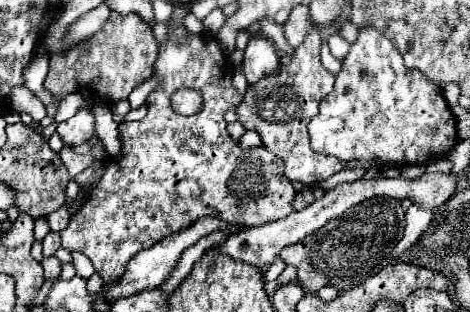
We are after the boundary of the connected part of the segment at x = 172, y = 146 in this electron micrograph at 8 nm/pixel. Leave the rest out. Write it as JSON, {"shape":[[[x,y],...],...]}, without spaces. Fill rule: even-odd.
{"shape":[[[170,23],[170,39],[168,39],[168,43],[160,45],[160,53],[158,53],[158,59],[156,59],[156,63],[154,63],[154,73],[160,75],[162,81],[160,81],[160,85],[148,95],[148,113],[146,113],[146,117],[140,119],[140,121],[120,123],[120,125],[118,125],[120,141],[122,141],[120,153],[114,155],[114,157],[108,155],[108,157],[104,159],[104,163],[102,163],[102,175],[100,175],[96,187],[90,191],[90,195],[88,195],[86,203],[80,207],[80,211],[70,219],[70,225],[68,225],[64,231],[60,231],[60,235],[62,235],[62,247],[66,247],[68,251],[82,251],[82,253],[92,261],[92,265],[96,267],[96,271],[102,275],[104,283],[110,283],[112,279],[122,277],[124,271],[126,271],[128,261],[130,261],[138,251],[152,247],[154,243],[158,243],[160,239],[164,239],[164,237],[170,235],[170,233],[176,233],[176,231],[180,231],[180,229],[184,229],[184,227],[190,227],[190,225],[192,225],[196,219],[200,219],[200,217],[210,215],[210,217],[218,217],[218,219],[228,221],[228,223],[238,223],[238,225],[244,225],[244,227],[252,227],[252,225],[256,227],[256,225],[264,225],[264,223],[270,223],[270,221],[276,221],[276,219],[284,219],[284,217],[288,217],[290,213],[294,213],[292,203],[294,203],[296,191],[294,191],[292,183],[288,181],[288,177],[284,177],[284,163],[280,163],[280,159],[276,159],[276,155],[272,155],[272,151],[268,151],[264,145],[260,145],[260,147],[250,147],[250,149],[242,149],[242,145],[236,143],[236,141],[230,137],[228,129],[226,129],[224,113],[226,113],[230,107],[234,107],[234,105],[238,105],[238,103],[242,101],[242,93],[238,93],[238,89],[232,85],[232,61],[222,53],[222,49],[220,49],[220,45],[216,43],[216,39],[214,39],[214,37],[208,37],[208,35],[204,35],[204,33],[202,33],[202,35],[194,35],[194,33],[190,33],[182,23]],[[182,87],[190,87],[190,89],[196,89],[196,91],[202,93],[202,97],[204,97],[204,107],[202,107],[196,115],[184,117],[184,115],[180,115],[180,113],[176,113],[176,111],[172,109],[170,97],[172,97],[174,91],[178,91],[178,89],[182,89]]]}

